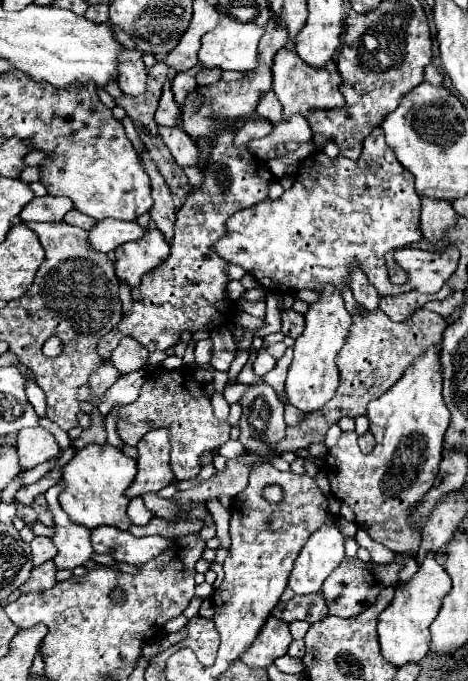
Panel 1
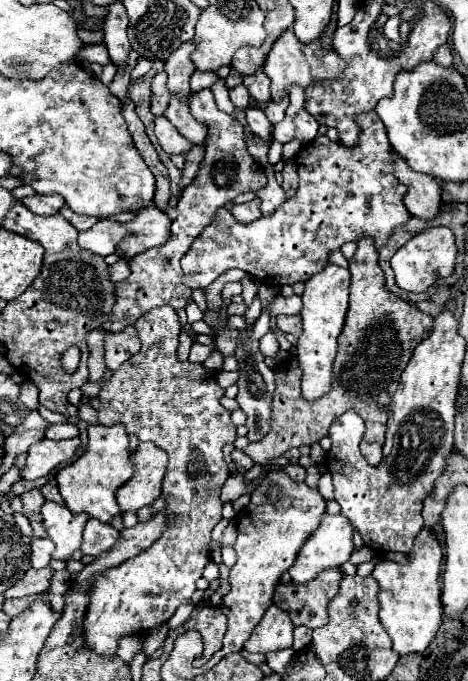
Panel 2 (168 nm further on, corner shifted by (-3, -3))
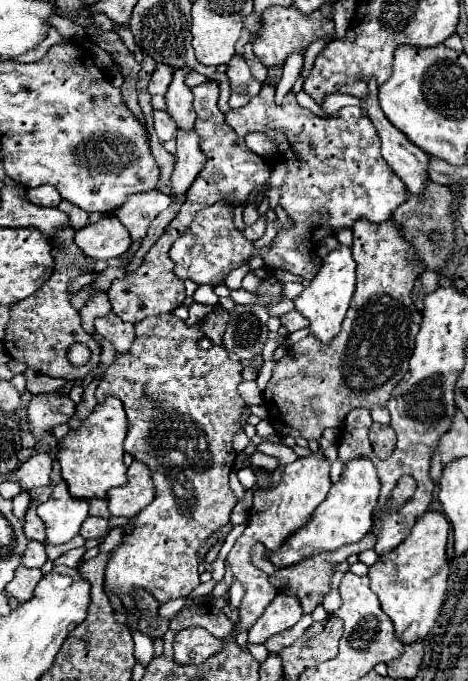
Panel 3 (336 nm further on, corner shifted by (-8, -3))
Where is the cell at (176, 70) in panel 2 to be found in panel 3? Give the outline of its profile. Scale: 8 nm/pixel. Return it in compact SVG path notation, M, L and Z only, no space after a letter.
M189 66L177 68L173 74L173 82L169 84L169 90L165 94L167 102L167 114L177 122L179 128L191 130L195 122L195 110L193 110L193 94L189 86L185 86L185 76L191 72Z

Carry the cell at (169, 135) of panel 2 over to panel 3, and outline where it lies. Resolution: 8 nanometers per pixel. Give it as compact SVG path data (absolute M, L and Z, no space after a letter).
M155 110L155 112L153 112L153 118L155 118L155 132L157 132L157 136L159 136L161 142L167 142L167 140L175 138L177 124L169 118L167 112L159 112L159 110Z

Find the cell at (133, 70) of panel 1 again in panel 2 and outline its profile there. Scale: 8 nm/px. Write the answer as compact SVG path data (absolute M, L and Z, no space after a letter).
M112 2L108 6L108 14L102 26L104 32L104 44L108 48L108 54L114 64L126 66L128 62L128 52L130 52L130 42L126 36L128 28L128 14L122 2Z

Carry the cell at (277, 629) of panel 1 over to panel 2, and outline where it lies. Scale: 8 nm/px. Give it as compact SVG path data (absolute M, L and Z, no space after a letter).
M272 604L258 622L258 626L252 630L252 636L246 640L244 648L248 652L260 652L260 654L268 654L280 648L290 648L292 630L294 624L288 618L288 614Z

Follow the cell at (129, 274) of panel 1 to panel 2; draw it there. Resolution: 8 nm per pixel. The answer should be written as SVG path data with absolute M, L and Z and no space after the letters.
M150 204L142 210L136 210L134 214L136 216L124 224L128 236L118 244L118 248L124 252L124 258L132 258L168 240L168 226L172 220L164 210Z

